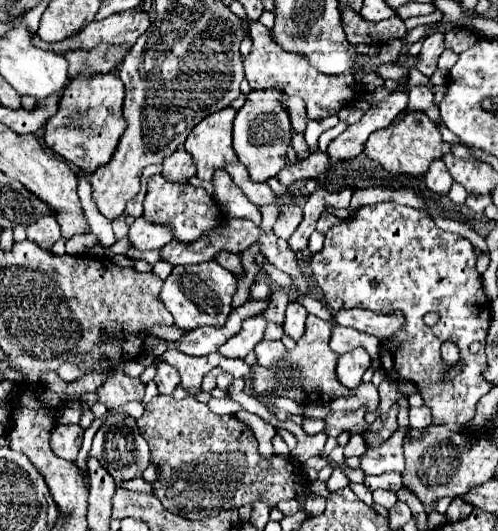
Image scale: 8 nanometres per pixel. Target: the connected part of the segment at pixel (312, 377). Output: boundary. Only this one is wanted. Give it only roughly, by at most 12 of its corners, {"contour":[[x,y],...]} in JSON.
{"contour":[[308,315],[296,347],[254,363],[252,395],[298,389],[310,403],[350,393],[336,381],[332,325]]}

